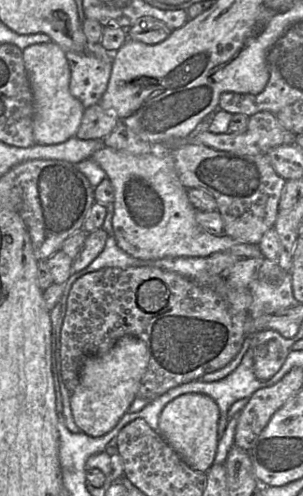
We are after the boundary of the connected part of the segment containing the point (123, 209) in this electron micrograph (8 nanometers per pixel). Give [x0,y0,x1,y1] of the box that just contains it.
[89,144,238,260]

